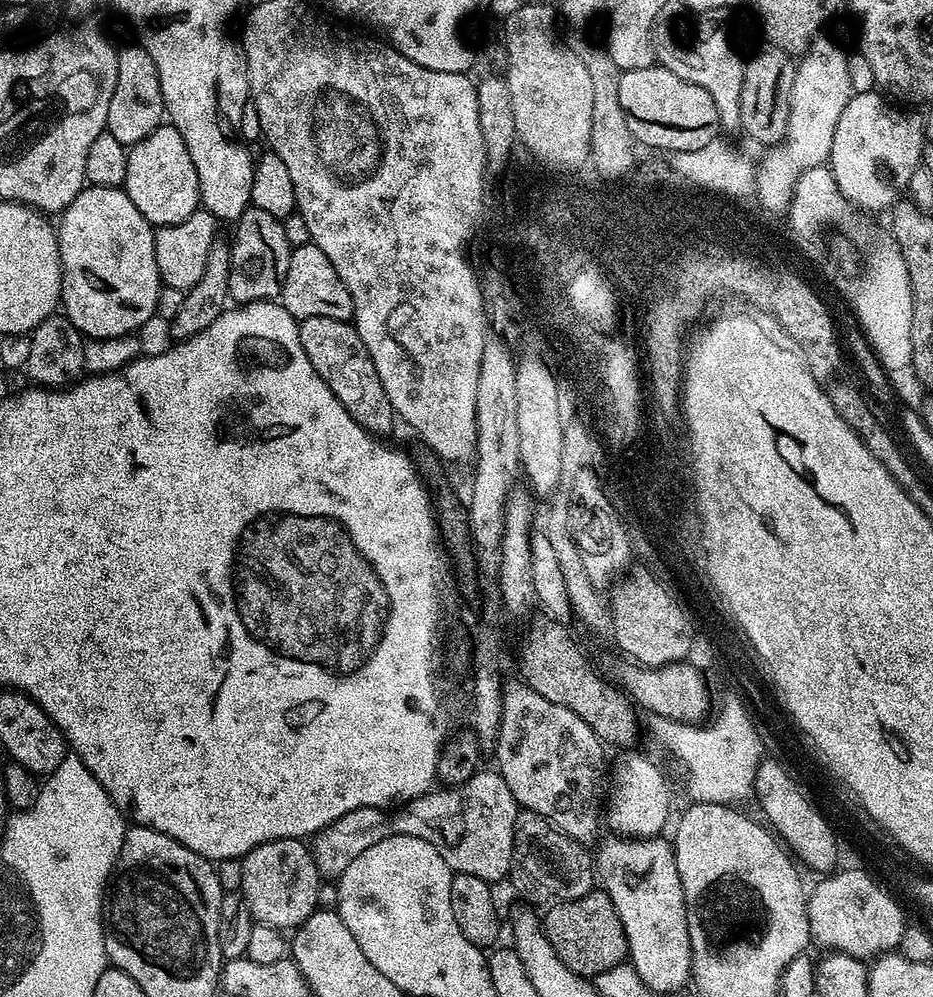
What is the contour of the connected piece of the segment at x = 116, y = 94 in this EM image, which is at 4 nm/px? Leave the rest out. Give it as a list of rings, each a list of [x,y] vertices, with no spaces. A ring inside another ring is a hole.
[[[139,44],[123,46],[117,51],[118,82],[111,94],[108,114],[106,114],[109,132],[126,146],[137,144],[148,137],[154,129],[161,127],[165,117],[164,99],[161,96],[161,84],[158,82],[157,67],[150,54]]]

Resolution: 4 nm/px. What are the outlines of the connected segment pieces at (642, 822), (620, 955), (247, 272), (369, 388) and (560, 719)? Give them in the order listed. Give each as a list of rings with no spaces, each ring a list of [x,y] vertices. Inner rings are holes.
[[[630,750],[620,755],[614,762],[606,794],[606,816],[609,826],[617,835],[645,840],[657,837],[666,824],[670,810],[668,786],[661,770],[646,756]]]
[[[593,890],[579,900],[553,903],[545,912],[548,913],[543,913],[542,923],[546,938],[554,946],[554,954],[574,974],[595,978],[628,960],[626,930],[622,930],[622,918],[618,918],[618,910],[614,910],[614,902],[610,902],[607,892]]]
[[[249,207],[234,221],[236,233],[230,239],[230,286],[228,295],[237,305],[276,300],[284,291],[286,266],[292,247],[286,242],[284,221],[267,210]]]
[[[315,317],[299,323],[299,344],[306,351],[314,370],[327,384],[342,406],[366,431],[377,438],[387,437],[392,428],[394,413],[390,406],[390,398],[386,398],[386,390],[382,387],[381,378],[374,367],[373,359],[366,350],[355,325],[349,321]]]
[[[517,682],[517,684],[510,685],[509,688],[507,685],[503,689],[503,693],[504,701],[502,702],[502,718],[500,719],[500,735],[498,737],[498,749],[500,748],[500,765],[498,765],[498,771],[502,779],[506,782],[506,786],[510,786],[510,794],[514,794],[517,804],[520,805],[525,813],[534,813],[544,818],[556,827],[557,830],[561,831],[561,833],[566,834],[586,848],[595,845],[597,843],[598,816],[600,820],[602,797],[604,794],[604,782],[602,786],[602,780],[604,778],[605,781],[608,772],[608,758],[606,762],[606,754],[604,752],[606,748],[603,741],[597,738],[597,735],[593,732],[593,728],[588,723],[582,721],[582,718],[578,717],[578,714],[574,714],[572,710],[568,710],[558,703],[542,698],[529,684]]]

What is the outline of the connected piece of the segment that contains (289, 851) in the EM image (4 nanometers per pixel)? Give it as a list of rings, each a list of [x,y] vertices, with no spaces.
[[[282,838],[254,846],[241,859],[241,868],[239,893],[255,923],[295,930],[317,911],[322,877],[316,869],[311,847],[303,839]]]

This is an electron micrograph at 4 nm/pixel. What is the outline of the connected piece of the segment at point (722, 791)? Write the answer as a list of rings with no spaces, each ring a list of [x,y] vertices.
[[[722,688],[717,695],[715,693],[710,702],[710,710],[707,727],[700,722],[651,715],[648,718],[648,732],[653,742],[672,754],[688,772],[686,788],[691,801],[738,806],[754,794],[753,776],[764,758],[764,747],[757,730],[746,715],[746,710],[731,689]]]

